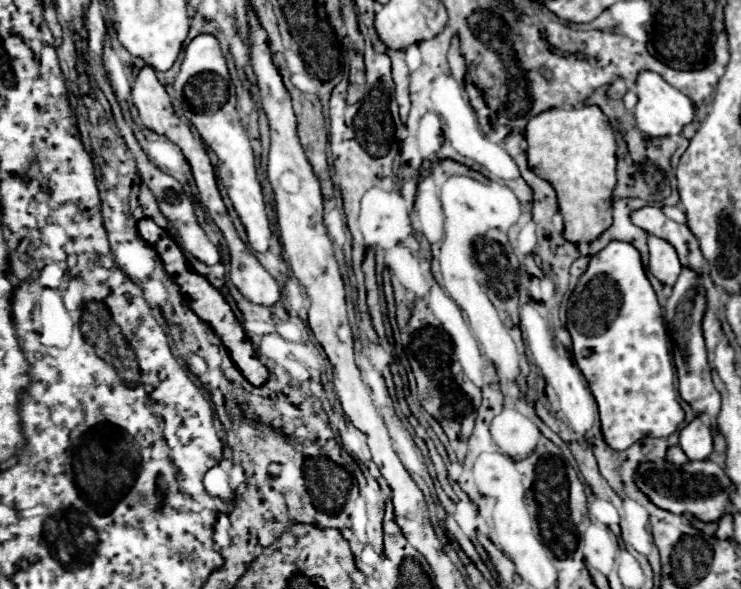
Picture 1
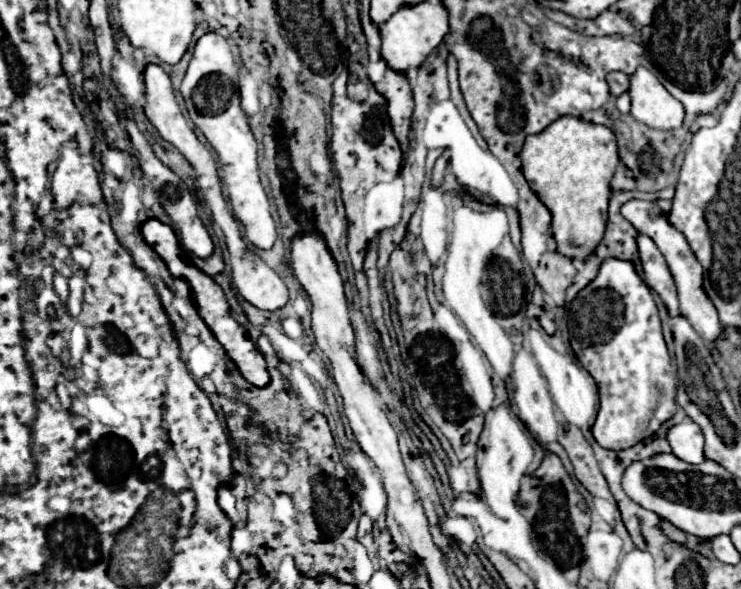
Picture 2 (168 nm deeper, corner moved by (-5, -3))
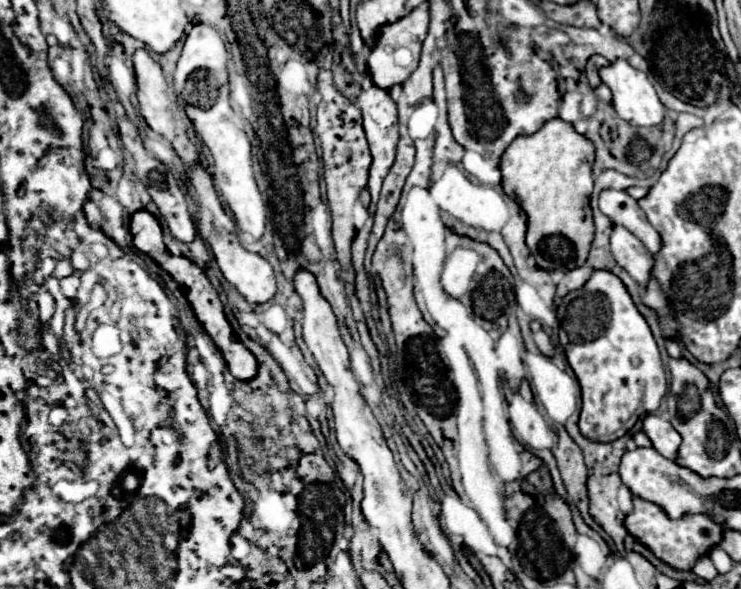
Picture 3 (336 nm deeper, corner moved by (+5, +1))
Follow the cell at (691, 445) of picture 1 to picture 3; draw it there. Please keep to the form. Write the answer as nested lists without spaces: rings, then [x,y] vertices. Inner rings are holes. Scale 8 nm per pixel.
[[[646,415],[644,417],[642,431],[648,435],[652,447],[666,459],[674,459],[676,451],[680,447],[680,435],[674,431],[670,421],[658,417],[658,415]]]

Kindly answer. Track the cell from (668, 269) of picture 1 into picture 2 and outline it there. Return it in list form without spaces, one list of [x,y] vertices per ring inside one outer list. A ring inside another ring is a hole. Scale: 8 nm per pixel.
[[[638,235],[638,249],[646,285],[662,297],[670,315],[678,315],[680,309],[676,303],[676,283],[672,283],[672,273],[668,271],[668,263],[664,263],[664,255],[660,255],[660,249],[648,235]]]

